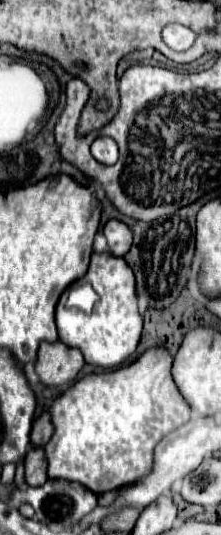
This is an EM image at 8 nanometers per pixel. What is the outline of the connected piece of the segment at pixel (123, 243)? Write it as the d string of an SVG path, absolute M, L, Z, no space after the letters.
M112 218L112 220L106 222L106 226L104 226L104 236L106 236L108 248L110 248L110 252L112 252L114 256L124 256L124 254L130 250L130 246L132 246L130 228L128 228L124 222L116 220L116 218Z

